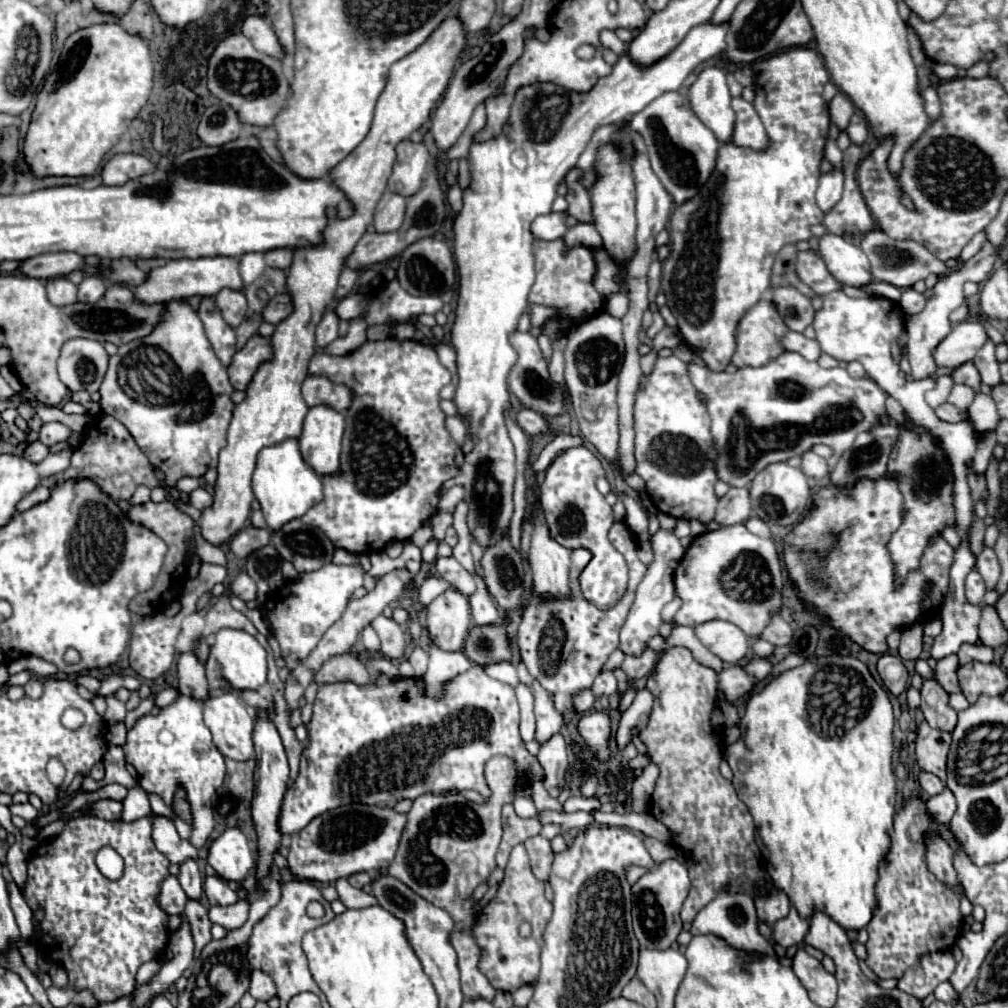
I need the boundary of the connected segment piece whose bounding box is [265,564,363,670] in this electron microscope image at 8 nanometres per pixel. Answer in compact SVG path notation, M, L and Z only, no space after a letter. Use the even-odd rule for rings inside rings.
M325 564L325 568L319 568L309 574L301 574L301 578L295 584L289 584L283 596L279 596L277 600L269 600L265 604L271 632L279 642L281 656L289 670L295 670L297 664L305 656L309 656L309 652L317 646L325 630L341 616L341 612L345 612L345 604L349 602L351 594L359 586L363 586L361 568Z

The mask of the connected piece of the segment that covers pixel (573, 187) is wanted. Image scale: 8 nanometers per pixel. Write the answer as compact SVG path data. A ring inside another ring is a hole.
M573 168L567 174L567 188L569 188L569 194L565 196L567 202L569 202L567 212L573 218L577 218L577 222L593 222L589 192L579 184L581 176L583 176L583 170L579 170L579 168Z

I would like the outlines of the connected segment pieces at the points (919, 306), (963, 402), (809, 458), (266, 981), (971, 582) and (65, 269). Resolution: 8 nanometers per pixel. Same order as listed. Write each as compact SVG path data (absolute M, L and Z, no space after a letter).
M905 288L903 296L899 300L899 306L905 314L919 314L925 308L925 302L927 302L927 298L923 294L915 292L913 288Z
M955 384L947 400L949 400L953 406L957 406L957 408L967 410L967 408L971 406L973 398L975 398L975 394L973 394L973 390L971 390L969 386L965 386L965 384Z
M805 452L803 456L801 456L801 470L803 470L803 474L805 476L809 476L809 478L817 478L817 480L823 480L827 474L829 474L829 466L827 466L827 460L825 458L821 458L821 456L817 456L815 452Z
M253 970L253 972L251 972L249 992L251 992L251 996L253 996L255 1000L263 1000L263 1002L271 1000L271 998L277 994L273 978L271 978L269 974L261 972L261 970Z
M971 570L967 580L965 580L965 596L967 596L967 602L969 604L979 604L983 600L983 594L985 594L985 582L983 578L979 576L977 570Z
M47 252L21 262L19 272L31 278L53 278L63 276L73 270L81 270L85 266L85 258L75 252Z

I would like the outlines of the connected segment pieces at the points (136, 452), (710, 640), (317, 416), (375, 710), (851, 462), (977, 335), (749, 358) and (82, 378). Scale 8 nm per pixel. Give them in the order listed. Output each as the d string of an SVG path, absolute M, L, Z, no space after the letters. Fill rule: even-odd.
M101 416L85 434L81 446L75 450L73 460L69 468L63 472L63 478L91 478L101 486L103 492L113 496L113 500L129 500L139 484L145 484L149 488L159 486L157 476L153 474L153 466L149 464L147 456L137 446L135 438L129 434L129 430L111 416Z
M711 620L695 628L695 636L723 662L737 664L749 652L749 638L731 622Z
M329 406L309 408L299 436L299 450L307 466L311 466L317 476L339 474L343 430L345 418L341 412L335 412Z
M471 666L467 672L453 678L445 688L445 698L425 696L425 686L415 678L387 680L381 676L377 684L357 686L353 682L323 684L317 690L313 718L307 724L311 744L301 756L301 768L295 784L287 790L279 828L283 834L303 830L315 816L333 810L341 804L385 804L393 808L405 798L419 798L421 794L445 790L475 790L483 798L491 796L485 782L483 768L491 756L511 756L519 768L519 784L529 784L533 778L541 780L541 766L533 758L519 736L519 704L515 690L485 674L483 668Z
M883 424L859 434L853 448L837 460L829 482L837 488L853 488L859 480L883 478L893 440L897 440L895 424Z
M965 320L949 332L949 336L935 348L933 358L937 366L957 368L975 358L977 350L987 342L985 328L975 320Z
M771 300L757 302L743 318L737 328L737 352L733 356L735 366L765 366L769 360L775 360L785 350L781 348L781 338L787 334L787 326L781 320L777 306Z
M71 338L59 356L59 378L71 390L97 392L107 372L107 352L101 342L91 338Z

